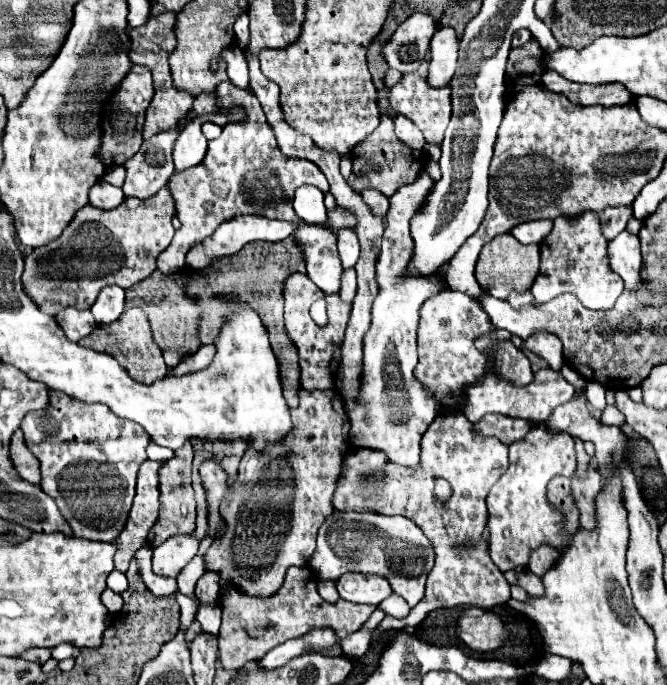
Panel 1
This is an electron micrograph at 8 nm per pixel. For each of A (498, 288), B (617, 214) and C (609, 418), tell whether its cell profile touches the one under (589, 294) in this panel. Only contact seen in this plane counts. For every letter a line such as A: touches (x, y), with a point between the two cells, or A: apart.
A: touches (538, 266)
B: touches (600, 227)
C: apart

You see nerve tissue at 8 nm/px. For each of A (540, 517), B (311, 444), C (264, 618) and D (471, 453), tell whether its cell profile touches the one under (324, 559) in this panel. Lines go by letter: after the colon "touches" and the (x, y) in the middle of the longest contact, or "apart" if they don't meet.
A: apart
B: touches (317, 535)
C: touches (312, 571)
D: touches (415, 524)

